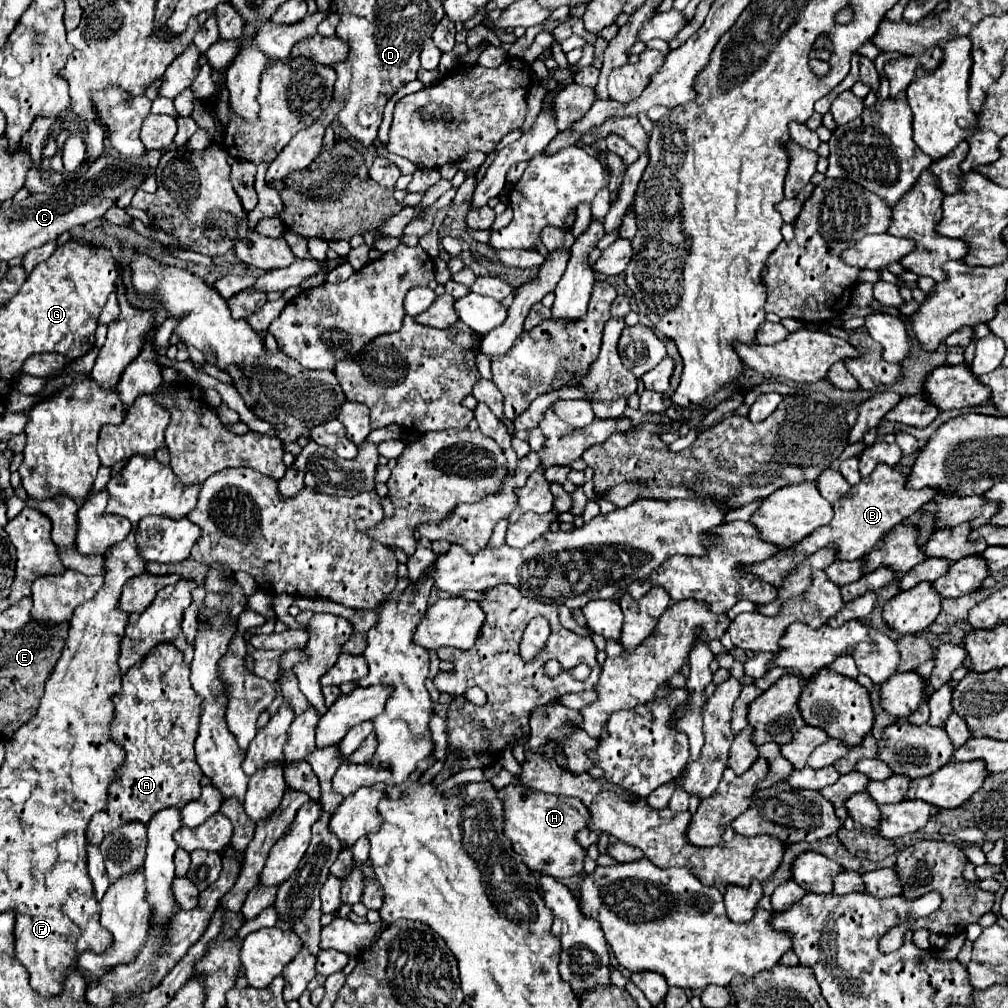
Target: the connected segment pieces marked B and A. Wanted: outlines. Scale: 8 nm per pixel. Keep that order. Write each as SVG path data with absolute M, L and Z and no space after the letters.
M884 464L878 466L874 470L874 474L870 474L868 478L862 478L860 484L852 486L850 492L844 494L834 504L834 518L832 518L830 526L828 524L822 526L820 530L812 532L808 538L798 542L796 546L792 546L788 550L780 550L776 556L768 558L764 562L758 562L752 566L742 566L742 568L760 576L760 580L764 580L764 582L778 586L790 568L800 566L800 562L804 562L804 558L808 558L810 554L818 552L820 548L824 548L828 544L834 544L838 548L838 560L864 558L868 550L878 546L880 538L884 538L884 534L888 534L888 530L902 524L908 516L918 512L926 502L930 502L940 492L936 488L908 490L906 484L908 484L908 474L904 474L898 466L884 466Z
M160 644L160 646L156 646L156 648L146 656L146 660L144 660L142 666L134 666L134 668L130 668L128 674L122 676L122 690L120 690L120 694L114 696L116 716L114 716L114 720L112 720L112 724L110 724L110 738L126 750L126 762L124 762L124 766L120 768L118 780L110 786L110 800L108 800L106 810L100 812L100 814L96 814L96 816L90 820L90 824L88 824L88 830L86 830L86 840L88 840L88 844L100 846L102 840L104 840L104 836L106 836L108 832L116 830L118 826L128 824L128 822L142 822L142 824L148 824L148 820L150 820L156 812L160 812L160 810L164 810L164 808L182 808L182 806L186 806L188 802L192 802L192 800L196 800L196 798L200 796L202 770L200 770L200 766L198 766L198 762L196 762L196 754L194 754L194 740L196 740L196 734L198 734L198 718L200 718L200 696L192 690L188 676L190 676L190 668L182 662L182 652L180 652L174 644Z

